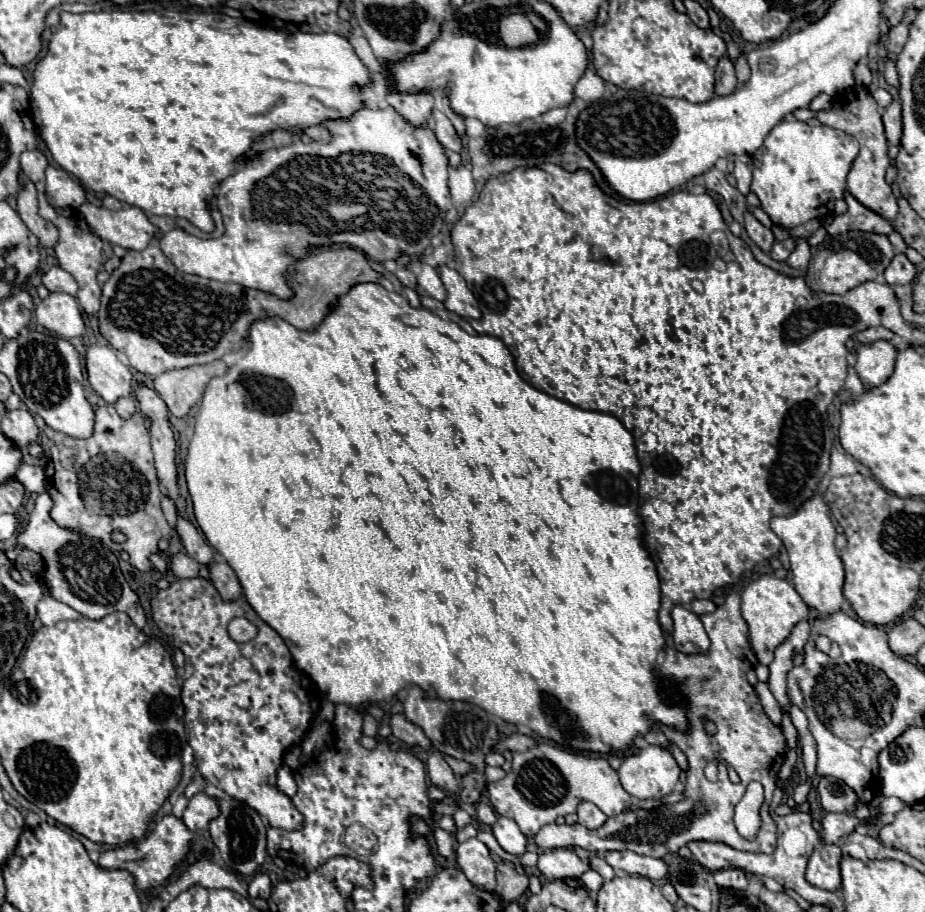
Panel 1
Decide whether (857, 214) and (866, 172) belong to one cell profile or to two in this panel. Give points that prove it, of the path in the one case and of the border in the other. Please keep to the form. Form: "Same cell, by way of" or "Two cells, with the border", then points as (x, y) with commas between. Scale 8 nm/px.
Two cells, with the border (847, 191), (851, 192), (852, 196), (855, 196), (856, 200), (859, 200), (864, 206), (880, 213), (880, 216), (893, 221)

